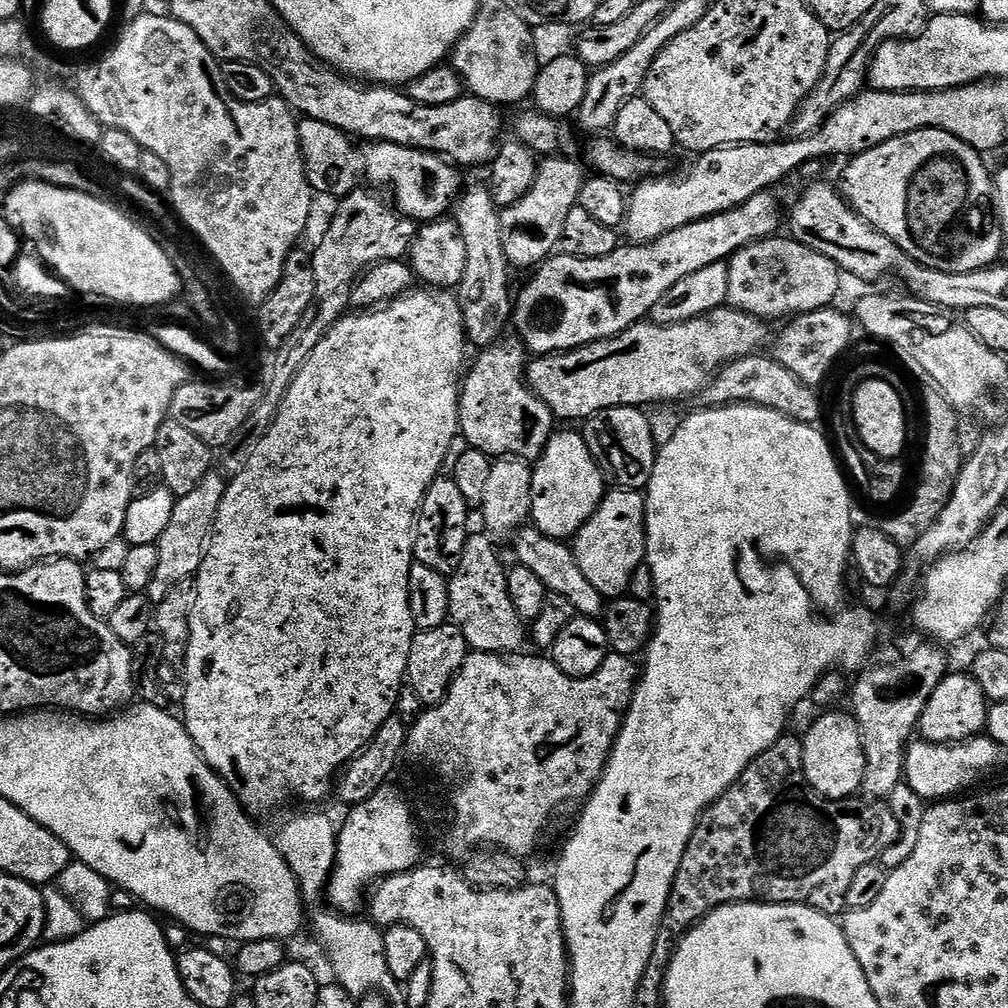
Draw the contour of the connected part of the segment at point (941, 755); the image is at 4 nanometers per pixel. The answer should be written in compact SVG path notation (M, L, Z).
M984 734L960 744L930 744L927 740L917 739L909 743L904 754L904 780L924 801L943 802L972 790L967 788L974 787L987 772L999 766L1000 755L1000 745Z

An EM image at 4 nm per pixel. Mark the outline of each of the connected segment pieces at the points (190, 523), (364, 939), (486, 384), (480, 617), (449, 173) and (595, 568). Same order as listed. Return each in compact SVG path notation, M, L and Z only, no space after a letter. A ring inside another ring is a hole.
M213 470L206 474L206 478L202 478L202 482L198 482L198 487L193 492L176 497L174 514L170 514L170 523L166 525L166 530L162 530L162 538L155 545L158 550L158 570L154 570L154 578L146 593L153 605L160 604L162 598L166 598L174 586L178 586L178 582L191 580L199 572L227 489L225 473Z
M300 812L281 822L280 829L274 832L274 839L278 854L286 858L286 866L290 866L298 882L306 909L307 927L310 932L312 928L317 942L324 947L328 964L336 975L333 976L335 983L357 998L379 994L388 999L389 1005L403 1005L404 989L401 981L396 980L394 974L390 974L390 966L386 966L384 932L361 918L341 916L326 899L328 881L332 879L336 865L337 835L337 825L332 825L330 817L320 812Z
M505 338L479 355L473 364L471 361L460 386L459 435L465 440L463 443L493 458L534 462L550 442L554 417L550 406L528 387L524 345L519 339Z
M469 535L462 550L462 562L448 581L450 590L450 620L462 630L469 649L478 652L516 654L526 644L526 628L520 615L510 602L510 590L506 590L506 564L496 553L493 537Z
M369 143L362 152L364 158L363 179L377 189L389 188L391 203L397 212L417 222L445 219L453 211L462 195L461 173L442 156L423 152L417 148L393 144ZM456 172L457 173L456 173ZM380 187L380 188L379 188Z
M612 490L594 510L590 522L578 530L570 547L578 570L586 574L590 586L605 598L620 598L627 593L634 570L645 563L648 535L644 529L645 493L640 490Z

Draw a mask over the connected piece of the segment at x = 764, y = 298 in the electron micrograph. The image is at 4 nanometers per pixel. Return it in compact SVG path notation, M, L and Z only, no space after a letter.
M777 234L766 240L755 240L753 244L747 244L745 248L731 256L727 261L730 274L727 307L757 316L758 319L765 322L773 322L772 320L784 322L789 318L805 316L837 303L836 295L840 292L840 279L842 279L838 265L830 262L830 258L826 258L826 254L818 254L818 250L810 250L810 246L798 242L795 238L785 236Z

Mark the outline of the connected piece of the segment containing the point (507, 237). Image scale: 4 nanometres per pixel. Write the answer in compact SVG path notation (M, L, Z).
M564 154L541 159L536 170L534 184L526 194L526 198L516 202L514 206L500 209L502 250L506 250L506 258L513 269L535 269L559 249L560 239L562 238L562 225L566 223L566 217L570 214L570 210L574 210L578 206L578 194L582 190L586 179L585 169L583 167L580 169L574 161L568 159L572 158Z

